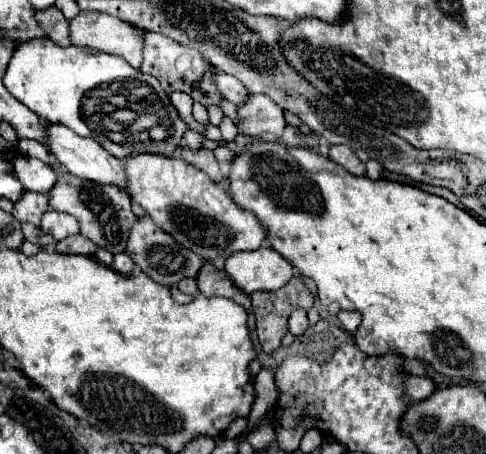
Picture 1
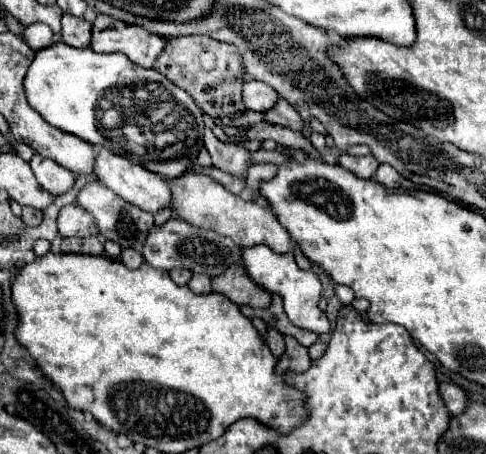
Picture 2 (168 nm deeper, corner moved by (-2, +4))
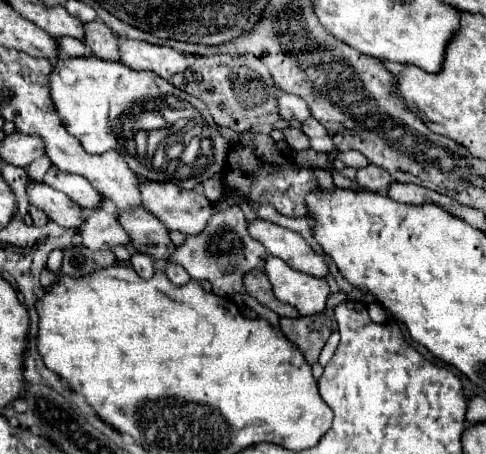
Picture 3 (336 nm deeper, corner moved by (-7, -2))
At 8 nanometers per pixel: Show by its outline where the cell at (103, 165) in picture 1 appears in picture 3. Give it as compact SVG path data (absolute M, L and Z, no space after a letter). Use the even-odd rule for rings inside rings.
M146 182L142 184L140 192L142 192L144 208L148 208L166 228L184 232L188 236L200 234L212 216L212 204L206 200L204 194L194 190L184 190L174 182Z

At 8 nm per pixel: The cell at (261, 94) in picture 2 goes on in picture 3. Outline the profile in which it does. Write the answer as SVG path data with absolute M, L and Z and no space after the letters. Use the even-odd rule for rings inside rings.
M282 92L280 98L278 98L278 104L280 104L280 114L282 114L284 120L304 122L304 120L308 120L312 116L308 104L300 96L296 96L296 94Z

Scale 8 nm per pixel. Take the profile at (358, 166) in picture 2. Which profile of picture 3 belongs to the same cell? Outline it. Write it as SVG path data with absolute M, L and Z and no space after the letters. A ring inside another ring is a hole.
M366 166L366 168L358 170L356 182L358 182L362 188L370 190L370 192L386 192L388 186L392 184L392 176L390 176L384 168Z

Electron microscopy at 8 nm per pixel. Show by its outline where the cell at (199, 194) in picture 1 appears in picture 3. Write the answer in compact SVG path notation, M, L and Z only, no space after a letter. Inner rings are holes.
M254 220L248 224L248 230L250 236L260 240L272 256L282 258L294 270L312 274L316 278L328 276L328 264L324 256L316 254L298 232L282 228L268 220Z

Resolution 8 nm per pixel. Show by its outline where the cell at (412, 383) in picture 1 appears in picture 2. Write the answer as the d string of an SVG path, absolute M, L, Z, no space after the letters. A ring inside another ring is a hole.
M439 382L439 394L441 394L447 410L449 410L453 416L457 416L457 414L461 414L461 412L465 410L467 396L465 396L465 392L463 392L459 386L455 386L453 382Z

